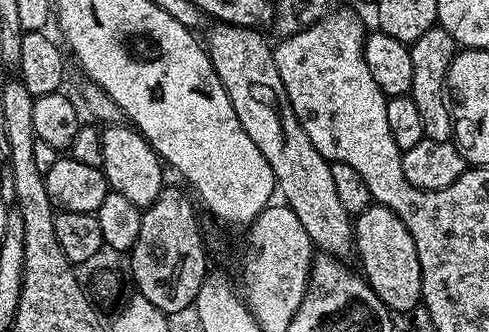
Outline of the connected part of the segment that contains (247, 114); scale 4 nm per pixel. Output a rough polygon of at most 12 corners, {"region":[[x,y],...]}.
{"region":[[260,29],[206,40],[238,123],[321,254],[353,256],[330,162]]}

